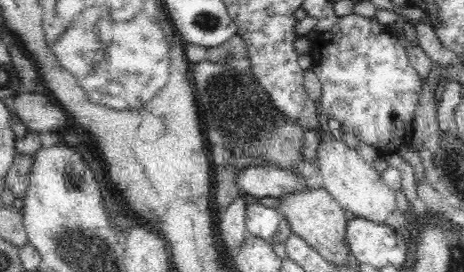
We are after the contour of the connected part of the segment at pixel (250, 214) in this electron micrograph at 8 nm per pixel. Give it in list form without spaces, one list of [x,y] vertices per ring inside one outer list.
[[[257,202],[246,207],[245,219],[245,229],[250,235],[270,240],[280,224],[282,214],[276,208]]]

